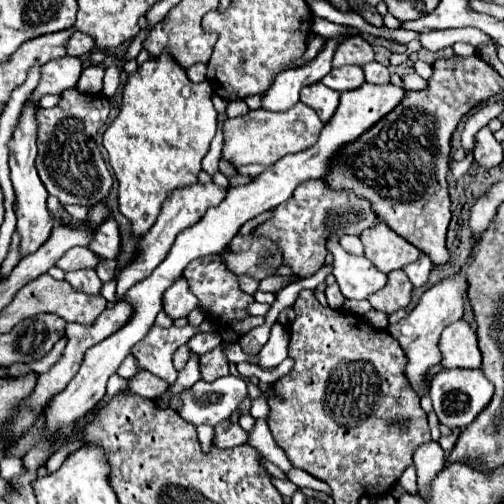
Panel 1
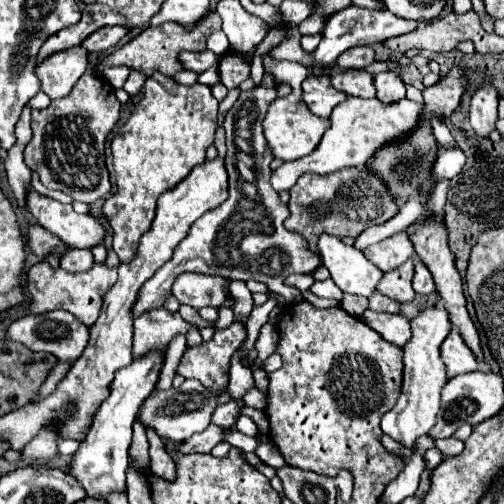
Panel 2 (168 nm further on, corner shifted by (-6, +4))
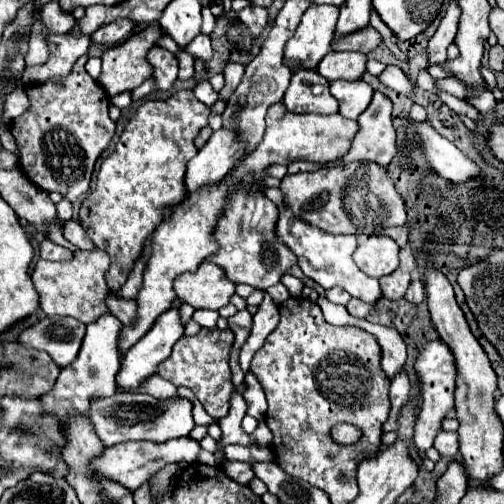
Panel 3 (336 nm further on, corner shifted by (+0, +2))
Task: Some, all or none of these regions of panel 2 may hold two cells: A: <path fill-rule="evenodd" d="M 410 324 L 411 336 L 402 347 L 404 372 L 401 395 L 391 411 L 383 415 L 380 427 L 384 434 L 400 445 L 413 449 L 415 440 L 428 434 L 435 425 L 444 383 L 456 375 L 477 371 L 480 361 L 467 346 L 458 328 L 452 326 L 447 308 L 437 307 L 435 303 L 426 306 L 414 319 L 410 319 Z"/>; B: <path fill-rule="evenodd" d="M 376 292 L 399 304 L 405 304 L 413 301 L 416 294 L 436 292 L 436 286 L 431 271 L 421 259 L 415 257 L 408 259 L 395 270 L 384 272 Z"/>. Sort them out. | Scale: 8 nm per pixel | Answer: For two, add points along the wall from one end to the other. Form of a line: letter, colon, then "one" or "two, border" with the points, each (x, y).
A: two, border (452, 326), (440, 344), (440, 357), (446, 370), (447, 378)
B: two, border (415, 258), (413, 260), (411, 286), (416, 293)

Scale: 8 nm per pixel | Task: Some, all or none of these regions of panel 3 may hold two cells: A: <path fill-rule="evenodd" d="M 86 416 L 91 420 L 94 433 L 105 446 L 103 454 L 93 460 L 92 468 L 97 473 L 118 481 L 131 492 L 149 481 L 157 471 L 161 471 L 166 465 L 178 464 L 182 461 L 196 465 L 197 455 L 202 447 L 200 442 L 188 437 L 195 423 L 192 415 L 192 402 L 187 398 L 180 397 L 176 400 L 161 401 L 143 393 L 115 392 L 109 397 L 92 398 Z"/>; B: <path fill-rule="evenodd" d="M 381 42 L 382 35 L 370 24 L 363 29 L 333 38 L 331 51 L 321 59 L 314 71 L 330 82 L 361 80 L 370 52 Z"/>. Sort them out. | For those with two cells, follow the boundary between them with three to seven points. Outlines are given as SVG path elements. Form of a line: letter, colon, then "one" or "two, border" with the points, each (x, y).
A: two, border (187, 437), (179, 436), (162, 442), (126, 440), (105, 448)
B: two, border (331, 50), (357, 51), (368, 56)

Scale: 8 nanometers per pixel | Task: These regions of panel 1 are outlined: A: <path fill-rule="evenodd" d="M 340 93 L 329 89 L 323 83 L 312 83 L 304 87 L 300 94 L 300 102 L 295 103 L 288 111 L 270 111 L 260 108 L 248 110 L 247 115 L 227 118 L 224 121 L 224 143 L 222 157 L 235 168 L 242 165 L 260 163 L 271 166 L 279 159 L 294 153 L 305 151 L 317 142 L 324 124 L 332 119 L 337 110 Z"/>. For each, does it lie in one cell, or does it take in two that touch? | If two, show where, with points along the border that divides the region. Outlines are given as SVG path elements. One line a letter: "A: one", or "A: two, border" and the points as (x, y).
A: two, border (300, 102), (302, 101), (306, 104), (324, 123)

